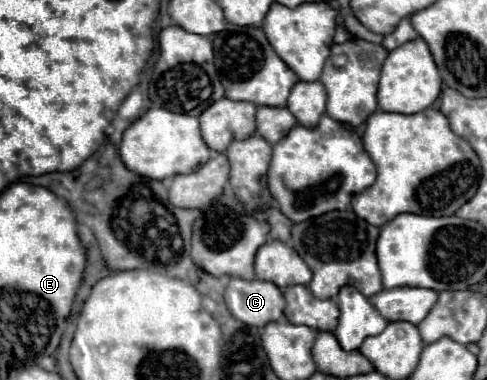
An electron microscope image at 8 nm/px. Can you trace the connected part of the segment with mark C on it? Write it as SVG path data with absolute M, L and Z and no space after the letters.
M230 277L224 291L224 303L228 311L242 323L262 327L270 321L280 321L284 317L284 295L274 283L260 279L246 281Z

